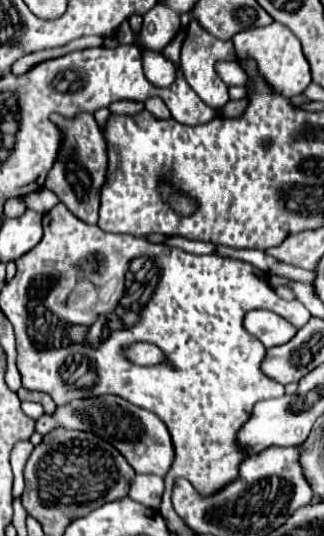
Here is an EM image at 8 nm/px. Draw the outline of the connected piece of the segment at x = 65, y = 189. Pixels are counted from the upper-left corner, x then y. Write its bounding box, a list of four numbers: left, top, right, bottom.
[46,113,106,225]

